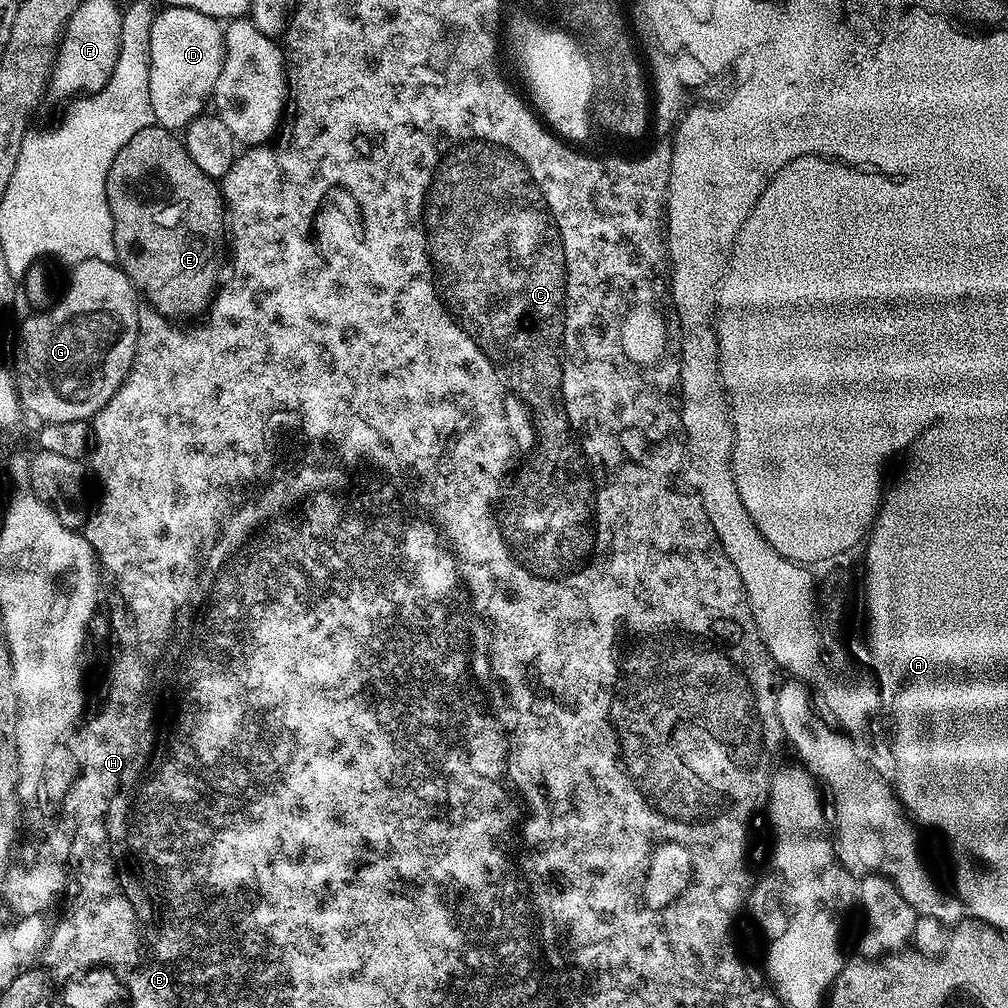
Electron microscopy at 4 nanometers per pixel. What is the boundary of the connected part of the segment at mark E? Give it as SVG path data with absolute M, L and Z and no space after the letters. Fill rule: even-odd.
M155 123L146 130L138 130L138 134L134 134L134 138L130 138L130 142L126 142L126 146L122 146L122 150L118 150L118 154L114 158L114 162L110 166L110 170L106 174L106 202L110 210L110 218L112 219L112 233L114 234L114 250L116 251L116 264L124 273L126 278L136 287L137 293L156 311L161 312L163 316L167 316L173 322L184 322L180 320L188 320L191 316L203 317L209 311L210 305L218 291L218 285L221 283L220 276L220 251L226 248L226 205L222 195L222 188L213 177L202 174L195 170L187 170L188 172L176 172L176 168L172 164L168 164L168 156L172 156L177 152L181 158L187 157L188 151L186 146L175 131L168 128L162 128Z

